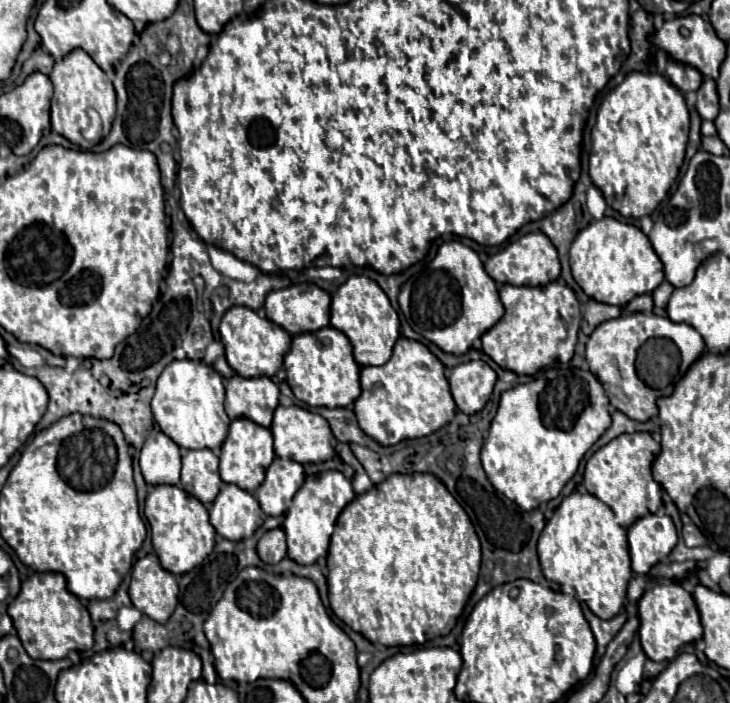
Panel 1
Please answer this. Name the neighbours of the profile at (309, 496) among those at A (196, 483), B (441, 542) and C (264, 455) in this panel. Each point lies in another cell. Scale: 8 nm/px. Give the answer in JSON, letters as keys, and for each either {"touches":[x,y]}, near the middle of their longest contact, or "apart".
{"A":"apart","B":{"touches":[335,524]},"C":"apart"}

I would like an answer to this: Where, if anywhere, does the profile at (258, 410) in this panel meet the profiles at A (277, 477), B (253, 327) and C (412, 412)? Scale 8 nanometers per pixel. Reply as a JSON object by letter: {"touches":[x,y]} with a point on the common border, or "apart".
{"A":"apart","B":{"touches":[254,377]},"C":"apart"}

